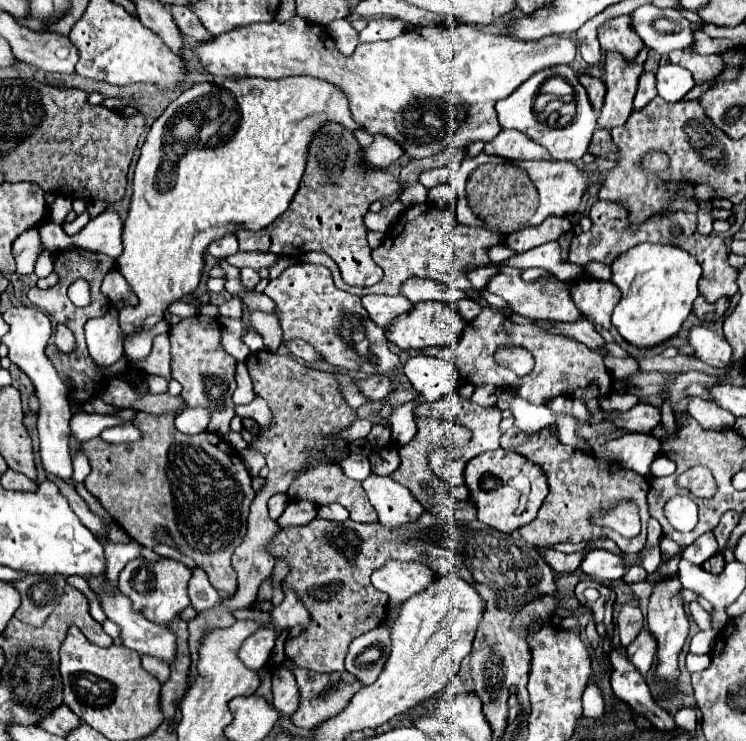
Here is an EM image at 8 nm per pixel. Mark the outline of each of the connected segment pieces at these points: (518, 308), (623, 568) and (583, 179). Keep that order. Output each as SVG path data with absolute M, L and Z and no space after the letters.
M545 271L543 277L539 277L539 281L523 281L519 275L511 277L511 275L499 275L493 277L487 285L489 293L495 293L499 297L503 297L515 313L529 317L529 319L545 319L545 321L567 321L573 323L577 319L581 319L579 309L575 307L575 303L571 301L571 293L569 293L569 285L565 281L559 281L551 271Z
M591 551L583 563L581 563L581 571L585 575L589 575L593 581L599 583L611 583L611 581L621 581L623 575L627 573L629 567L633 565L641 565L643 553L635 553L635 555L627 555L627 553L611 553L611 551Z
M519 161L517 165L529 175L531 183L535 185L535 189L539 193L539 207L529 217L529 225L539 225L549 215L575 213L577 205L581 203L583 193L587 191L587 187L591 183L599 183L597 175L581 171L573 163L569 163L569 161Z

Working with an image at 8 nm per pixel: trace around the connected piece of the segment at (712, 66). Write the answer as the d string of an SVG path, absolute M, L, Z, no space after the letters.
M673 51L669 53L673 65L681 65L691 71L697 85L715 79L723 71L721 55L699 55L695 51Z

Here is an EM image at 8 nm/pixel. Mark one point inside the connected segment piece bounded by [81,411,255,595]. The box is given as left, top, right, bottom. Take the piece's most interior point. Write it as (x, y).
(196, 486)

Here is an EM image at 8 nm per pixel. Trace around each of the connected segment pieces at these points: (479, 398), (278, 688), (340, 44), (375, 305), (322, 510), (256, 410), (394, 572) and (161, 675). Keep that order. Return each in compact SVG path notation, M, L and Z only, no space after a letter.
M489 385L487 387L477 387L471 395L471 401L477 403L477 405L495 405L497 403L497 397L499 397L499 389L491 389Z
M287 667L273 669L273 705L281 713L291 715L297 709L297 703L299 703L299 689L293 673Z
M337 19L331 25L327 25L327 31L331 33L331 37L337 43L337 49L343 55L351 55L357 47L357 31L351 27L351 23L347 19Z
M365 295L365 297L361 297L361 301L363 301L363 307L367 309L369 317L379 327L385 327L387 321L395 319L401 313L407 313L413 307L413 303L407 297L403 297L403 295L397 295L397 297L389 297L389 295Z
M329 503L329 505L323 505L319 507L319 517L325 517L325 519L331 519L331 521L345 521L349 519L349 511L339 505L339 503Z
M255 397L249 405L237 405L235 407L237 417L251 417L255 419L259 425L267 425L271 421L271 411L267 407L267 403L261 397Z
M389 561L371 575L373 585L389 595L389 613L407 601L407 597L426 589L434 579L434 573L427 566L403 561Z
M141 655L141 661L143 661L143 667L145 667L153 677L157 677L161 683L167 681L167 677L169 677L169 673L171 673L167 663L159 661L157 657L147 657L147 655Z

